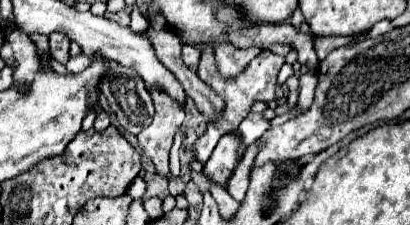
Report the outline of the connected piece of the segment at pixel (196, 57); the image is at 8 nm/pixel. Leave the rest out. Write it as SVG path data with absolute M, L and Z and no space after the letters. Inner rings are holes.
M184 44L182 48L182 60L186 62L186 66L190 70L196 70L198 68L198 62L200 62L200 50L192 44Z

